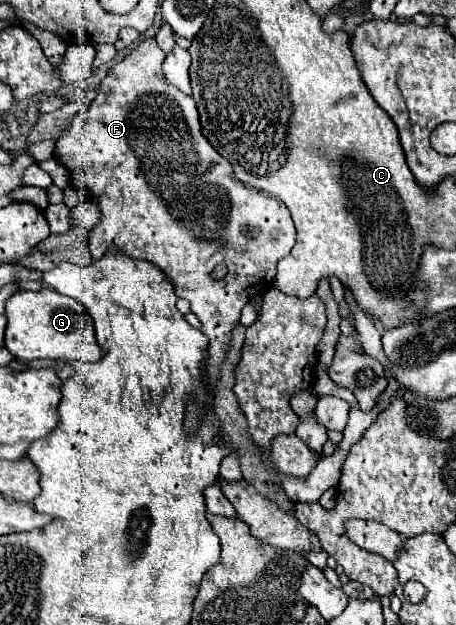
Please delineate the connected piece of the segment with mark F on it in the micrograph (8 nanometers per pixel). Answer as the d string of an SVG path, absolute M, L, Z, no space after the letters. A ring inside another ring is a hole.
M147 38L121 62L113 64L99 86L97 98L73 118L69 130L57 140L55 160L71 170L73 188L95 200L103 212L101 222L89 234L89 250L93 260L99 260L111 248L131 258L149 260L167 274L177 296L189 300L191 312L201 320L201 330L209 336L209 358L205 370L207 382L213 386L217 380L217 366L225 358L225 348L231 340L231 330L241 318L241 308L249 302L251 294L263 294L273 286L271 282L275 278L277 262L289 254L295 244L295 226L287 206L281 200L275 200L241 181L231 184L231 192L243 192L243 196L251 200L251 204L247 204L247 208L251 208L247 216L263 216L263 212L269 212L267 224L261 228L260 235L255 236L254 240L248 239L239 224L231 226L231 222L225 218L229 212L219 212L219 200L215 200L219 196L211 194L211 186L219 186L219 182L225 180L235 182L237 178L231 170L231 164L219 154L213 162L215 154L201 134L195 100L179 92L179 88L165 78L161 70L163 60L165 54L157 46L155 38ZM217 266L225 266L227 274L213 278L213 270Z

